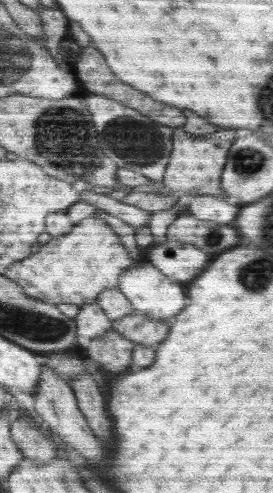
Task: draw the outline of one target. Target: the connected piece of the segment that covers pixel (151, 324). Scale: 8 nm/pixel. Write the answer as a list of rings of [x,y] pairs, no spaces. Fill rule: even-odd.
[[[132,312],[128,316],[112,322],[112,329],[120,336],[126,336],[136,345],[157,347],[162,340],[166,340],[170,332],[171,322],[160,322],[154,318],[148,318],[144,314]]]

